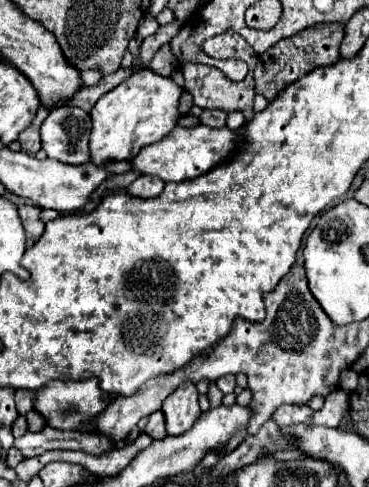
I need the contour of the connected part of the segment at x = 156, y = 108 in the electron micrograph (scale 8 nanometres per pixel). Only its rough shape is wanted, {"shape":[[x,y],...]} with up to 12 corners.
{"shape":[[136,70],[92,108],[90,156],[130,160],[168,136],[184,88]]}

